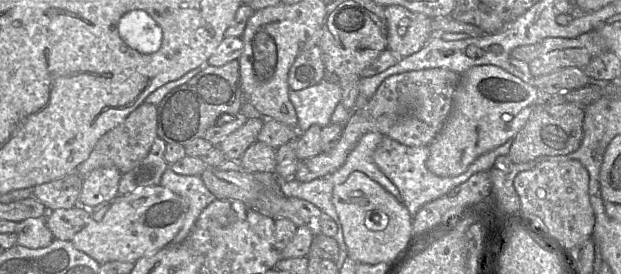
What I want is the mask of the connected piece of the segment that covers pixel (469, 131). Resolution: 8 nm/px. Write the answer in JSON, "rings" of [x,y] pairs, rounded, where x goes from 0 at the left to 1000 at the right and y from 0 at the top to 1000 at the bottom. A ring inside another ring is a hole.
{"rings":[[[795,237],[763,241],[741,274],[726,409],[691,529],[686,606],[709,646],[731,646],[747,631],[771,569],[826,507],[850,442],[873,350],[860,310]]]}

